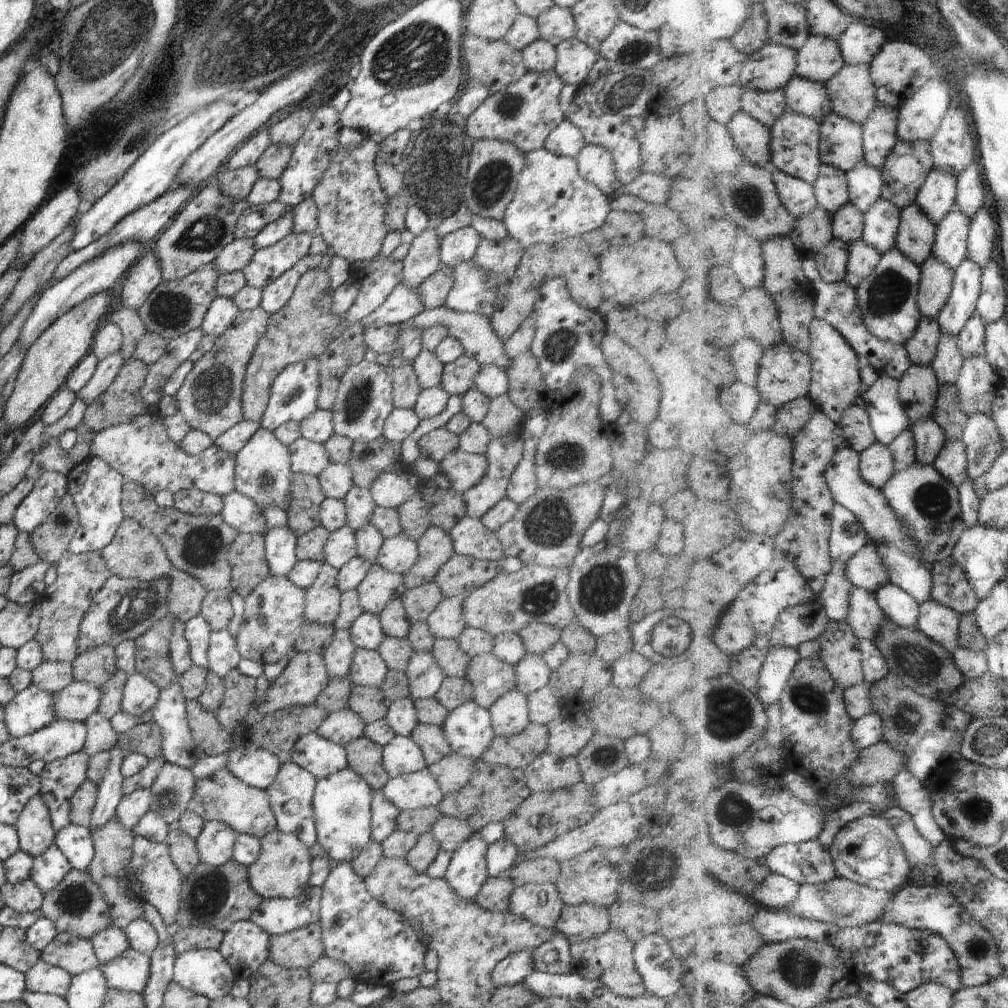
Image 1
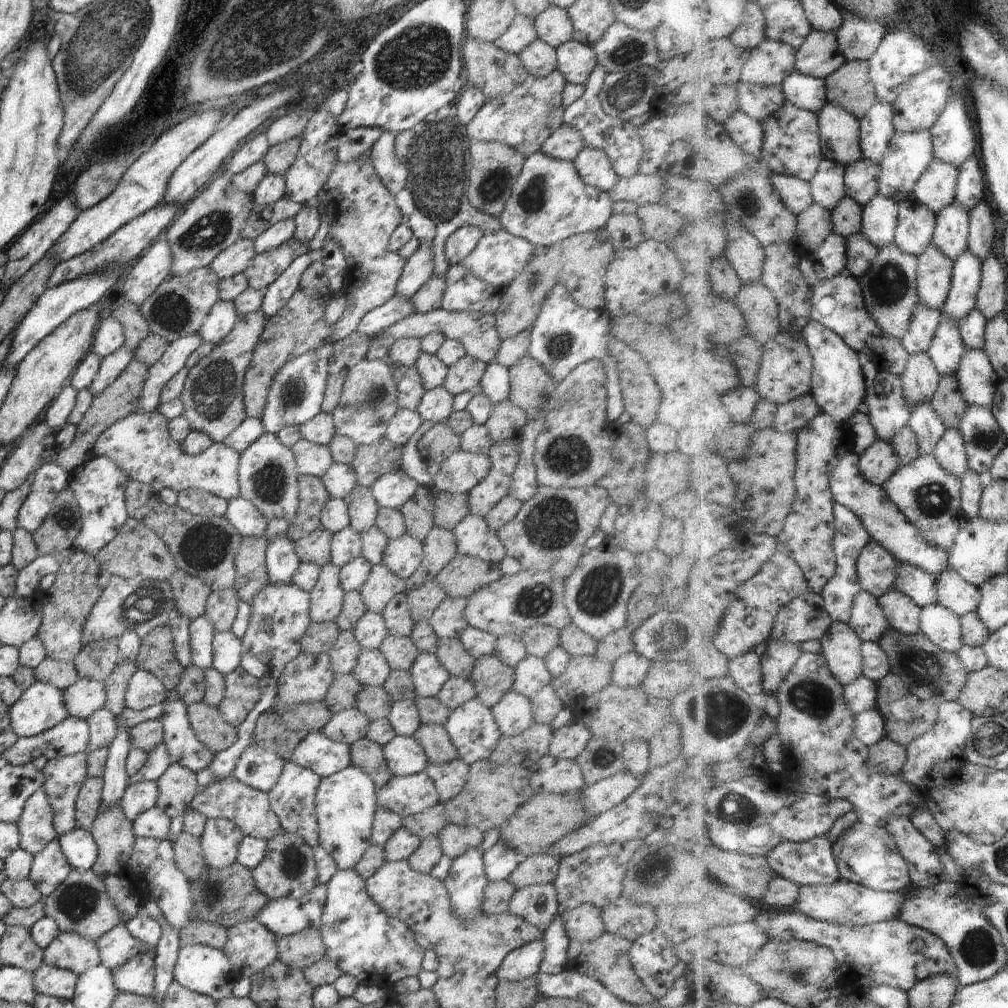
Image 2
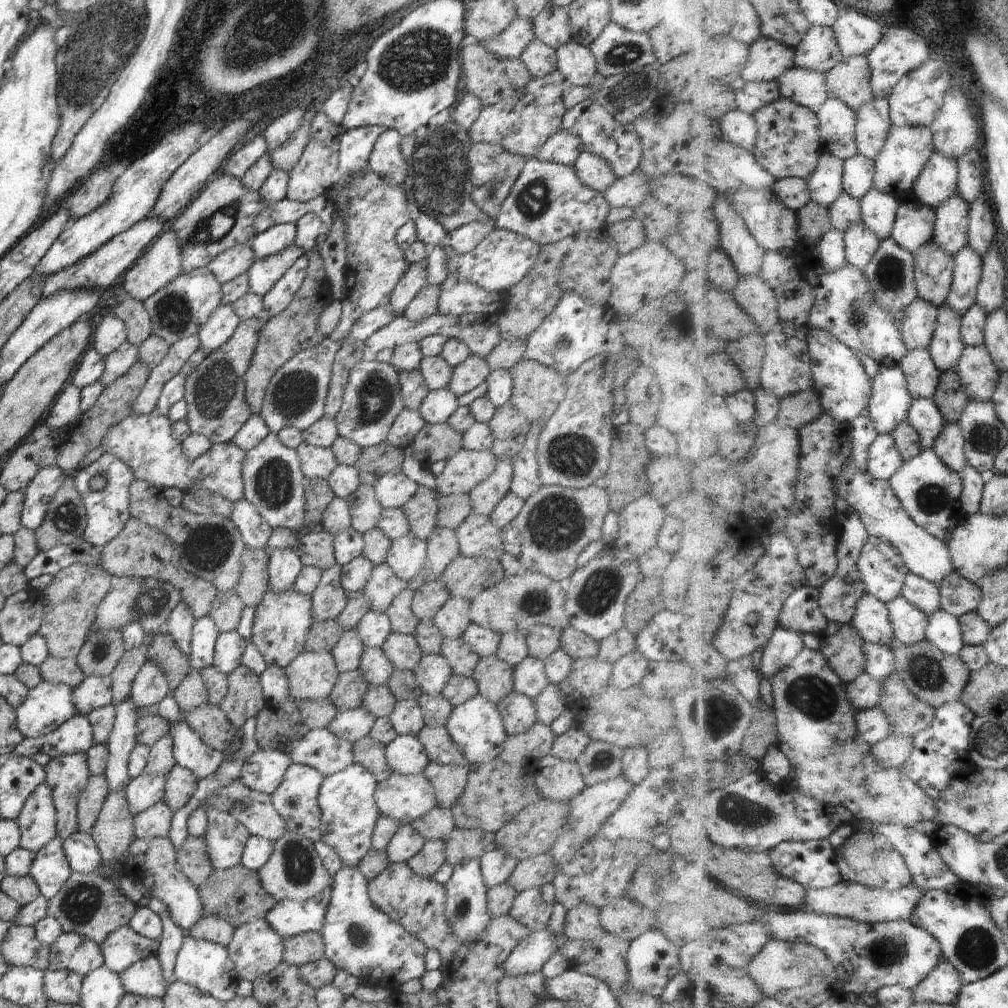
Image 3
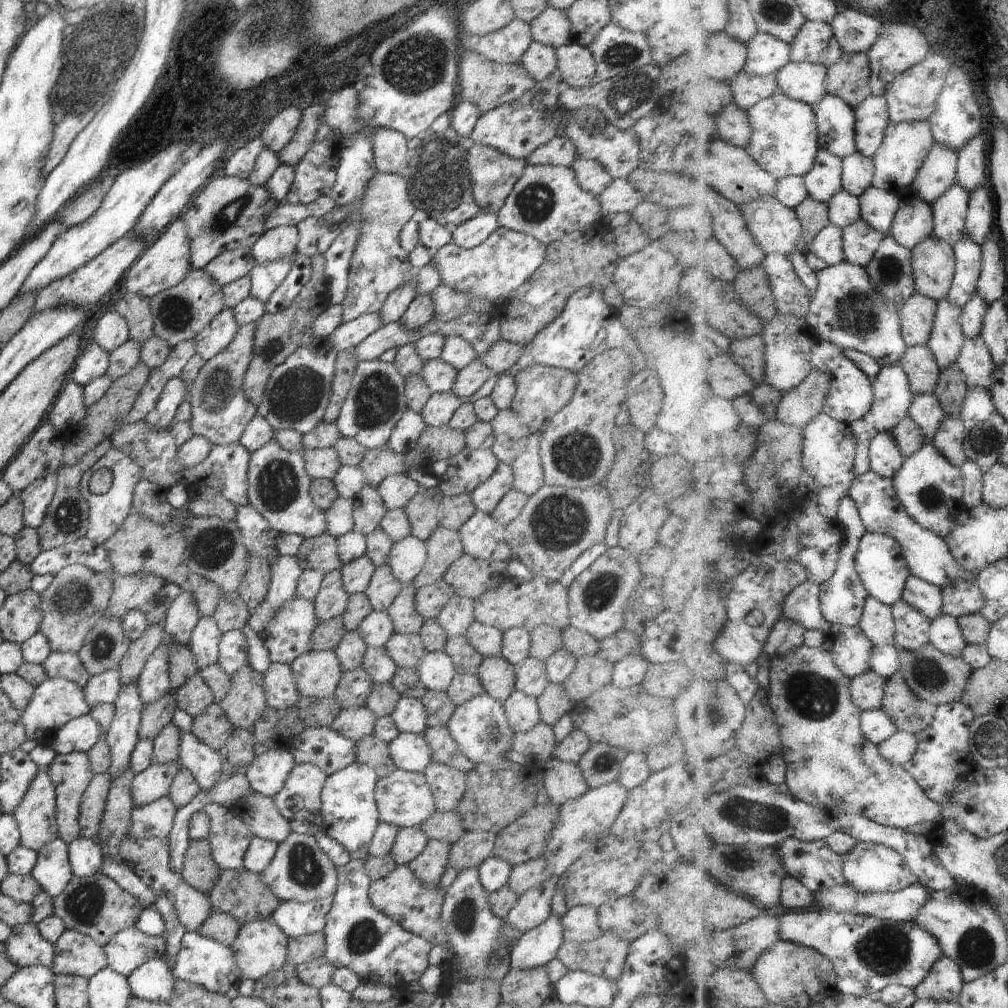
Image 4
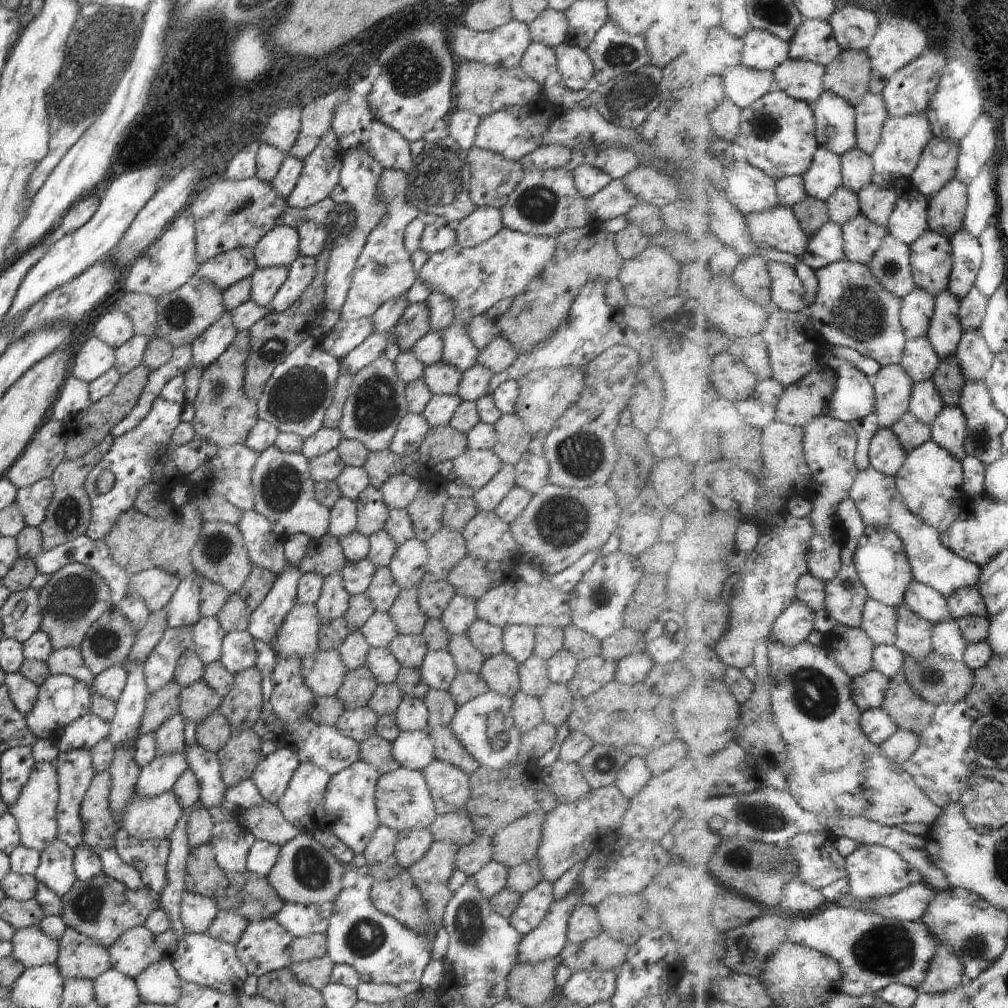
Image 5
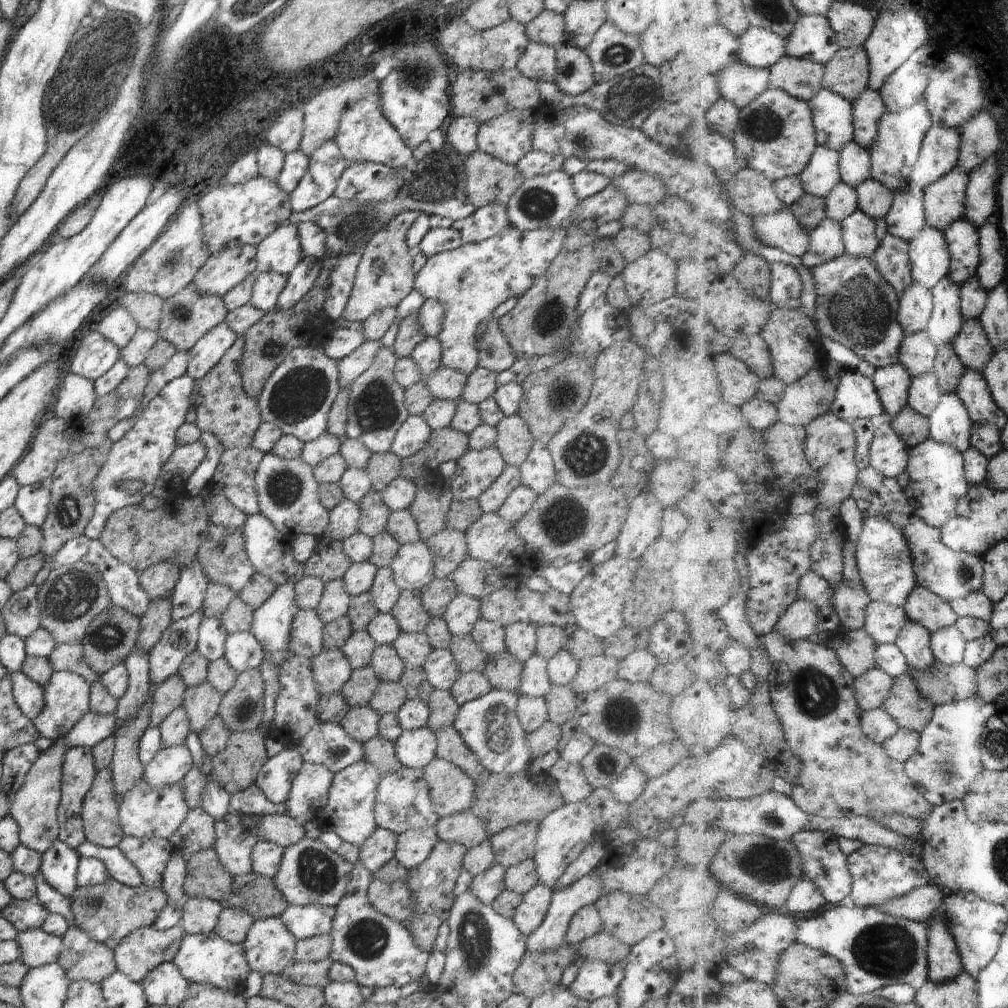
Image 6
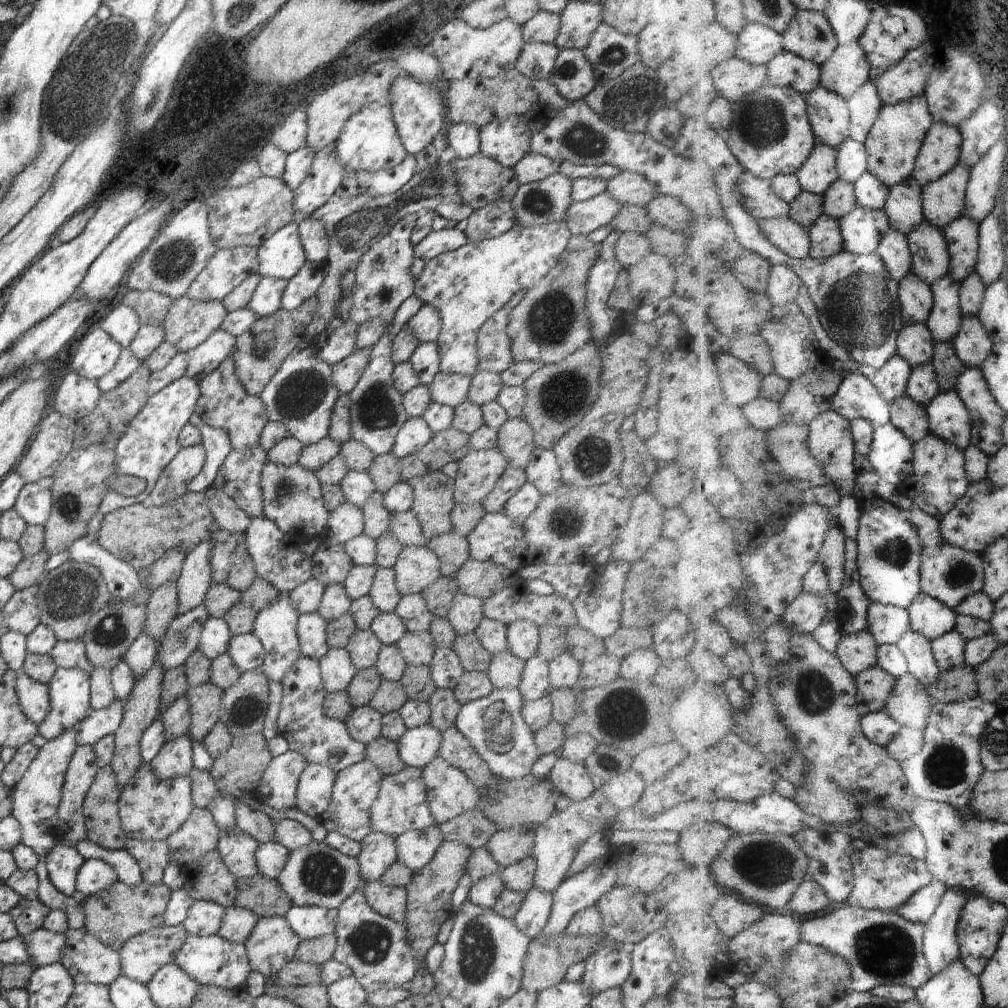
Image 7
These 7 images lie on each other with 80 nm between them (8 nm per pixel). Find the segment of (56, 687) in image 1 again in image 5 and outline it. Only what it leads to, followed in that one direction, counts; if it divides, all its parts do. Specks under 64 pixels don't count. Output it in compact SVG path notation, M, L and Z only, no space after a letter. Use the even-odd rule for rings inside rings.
M66 647L53 650L45 663L50 675L68 675L89 687L93 683L95 676L84 664L80 649Z

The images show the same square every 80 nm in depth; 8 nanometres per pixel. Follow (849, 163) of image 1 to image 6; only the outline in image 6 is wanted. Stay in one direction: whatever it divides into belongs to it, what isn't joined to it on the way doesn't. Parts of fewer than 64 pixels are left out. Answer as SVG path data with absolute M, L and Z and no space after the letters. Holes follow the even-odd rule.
M823 88L809 103L814 111L820 145L842 152L857 140L854 102L841 92Z

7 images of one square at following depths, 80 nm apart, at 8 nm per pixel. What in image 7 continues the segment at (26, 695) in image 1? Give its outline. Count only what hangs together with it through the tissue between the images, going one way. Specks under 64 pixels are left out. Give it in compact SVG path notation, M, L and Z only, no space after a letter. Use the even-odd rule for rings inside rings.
M80 669L55 670L47 684L51 712L37 724L39 734L51 741L71 729L91 708L90 675Z

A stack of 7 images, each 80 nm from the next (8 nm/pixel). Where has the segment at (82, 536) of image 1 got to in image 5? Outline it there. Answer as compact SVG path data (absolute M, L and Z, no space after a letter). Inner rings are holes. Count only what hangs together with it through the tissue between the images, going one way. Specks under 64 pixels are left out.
M183 376L174 377L164 388L160 396L153 402L148 416L130 432L116 437L110 450L104 458L89 472L84 488L90 497L91 519L85 535L92 540L100 540L111 531L119 520L119 516L134 507L134 500L141 486L153 480L151 464L155 463L158 455L168 450L174 429L180 423L182 410L186 405L186 384ZM102 470L110 470L115 476L114 486L109 492L99 494L95 486L96 479Z

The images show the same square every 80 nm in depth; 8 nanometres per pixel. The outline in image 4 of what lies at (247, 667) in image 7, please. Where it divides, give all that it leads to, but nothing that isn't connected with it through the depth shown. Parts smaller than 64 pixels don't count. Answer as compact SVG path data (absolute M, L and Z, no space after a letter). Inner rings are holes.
M239 630L223 633L219 640L219 667L229 675L233 675L239 668L248 665L247 638Z

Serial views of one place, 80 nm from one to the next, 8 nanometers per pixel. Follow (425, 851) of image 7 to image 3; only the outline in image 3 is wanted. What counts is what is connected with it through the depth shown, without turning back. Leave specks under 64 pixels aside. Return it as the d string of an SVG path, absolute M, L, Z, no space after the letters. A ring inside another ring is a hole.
M400 824L387 846L390 863L405 863L422 850L425 839L408 824Z

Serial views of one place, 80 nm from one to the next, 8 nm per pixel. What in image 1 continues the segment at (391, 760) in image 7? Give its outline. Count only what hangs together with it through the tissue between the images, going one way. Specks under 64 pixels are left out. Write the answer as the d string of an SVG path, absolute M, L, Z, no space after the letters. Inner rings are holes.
M363 736L344 746L347 764L369 785L378 791L388 783L388 774L383 768L383 747Z

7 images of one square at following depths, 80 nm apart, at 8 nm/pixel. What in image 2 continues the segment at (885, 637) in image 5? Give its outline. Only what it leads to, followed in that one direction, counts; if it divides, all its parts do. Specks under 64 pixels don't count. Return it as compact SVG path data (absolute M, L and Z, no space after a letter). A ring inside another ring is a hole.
M864 590L856 599L856 608L853 610L853 619L850 623L864 642L879 642L892 628L881 600L874 593Z

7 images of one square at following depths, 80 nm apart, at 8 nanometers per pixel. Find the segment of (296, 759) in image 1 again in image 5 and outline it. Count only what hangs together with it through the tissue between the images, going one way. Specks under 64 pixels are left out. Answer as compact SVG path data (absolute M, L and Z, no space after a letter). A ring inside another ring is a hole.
M298 657L280 659L271 674L275 684L268 705L283 720L289 734L286 734L288 748L294 748L300 763L312 763L326 770L331 775L348 768L359 760L359 742L344 736L335 726L319 725L307 717L307 708L315 697L304 685L300 674L301 660Z

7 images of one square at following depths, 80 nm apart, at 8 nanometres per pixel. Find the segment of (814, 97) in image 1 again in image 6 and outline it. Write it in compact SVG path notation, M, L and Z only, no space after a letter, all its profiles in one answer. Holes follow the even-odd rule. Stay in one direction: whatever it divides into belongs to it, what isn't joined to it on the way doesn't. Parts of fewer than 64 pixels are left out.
M787 54L771 71L772 88L787 90L802 100L811 101L824 88L826 65L810 59Z

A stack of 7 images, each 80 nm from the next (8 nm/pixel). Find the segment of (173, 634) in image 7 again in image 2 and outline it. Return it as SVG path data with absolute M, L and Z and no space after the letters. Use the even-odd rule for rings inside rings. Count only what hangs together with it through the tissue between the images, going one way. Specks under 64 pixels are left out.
M138 669L130 677L125 694L125 708L133 711L143 711L159 705L167 697L167 690L151 672Z

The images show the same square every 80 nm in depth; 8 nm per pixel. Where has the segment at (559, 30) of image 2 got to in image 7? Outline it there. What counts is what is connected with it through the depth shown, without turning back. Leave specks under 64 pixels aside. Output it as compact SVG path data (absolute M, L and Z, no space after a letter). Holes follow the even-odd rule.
M539 10L521 26L526 43L555 44L560 30L560 15Z

